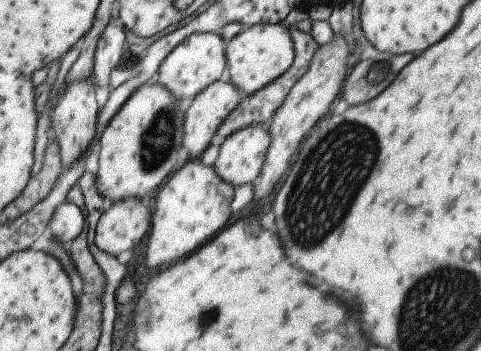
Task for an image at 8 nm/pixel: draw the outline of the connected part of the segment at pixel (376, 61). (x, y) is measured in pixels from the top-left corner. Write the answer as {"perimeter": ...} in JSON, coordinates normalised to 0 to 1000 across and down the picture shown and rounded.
{"perimeter":[[[788,148],[771,168],[751,171],[715,239],[721,299],[746,299],[792,271],[825,214],[863,168],[863,157],[809,157]]]}

